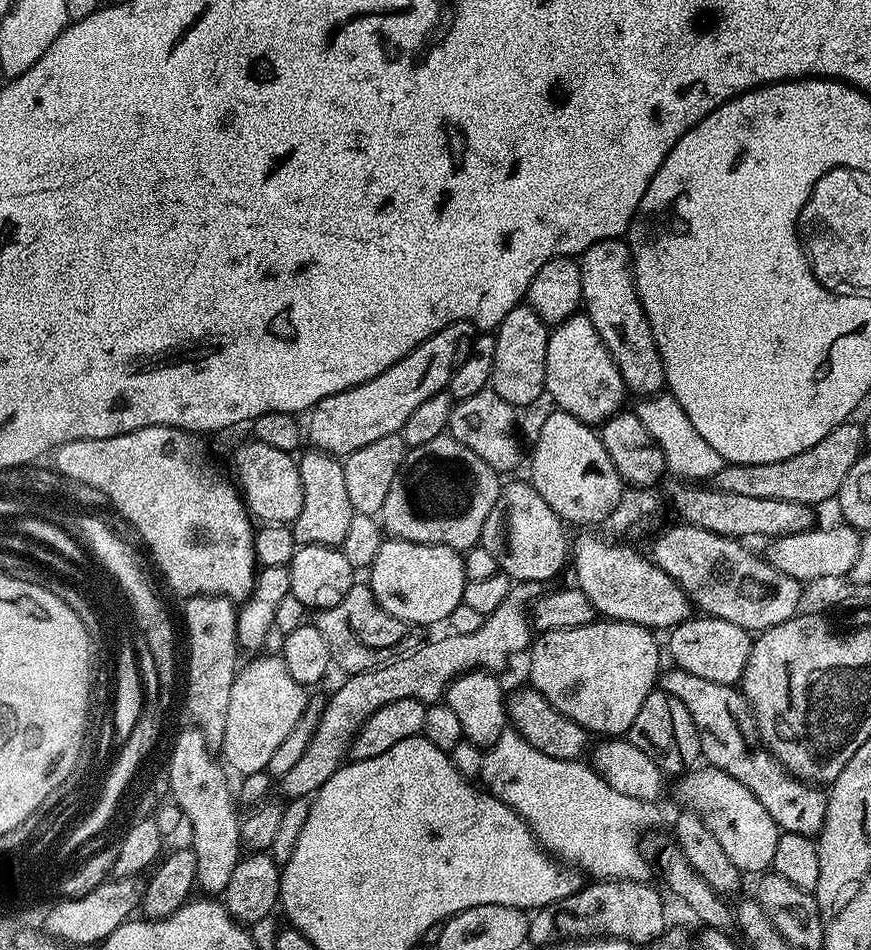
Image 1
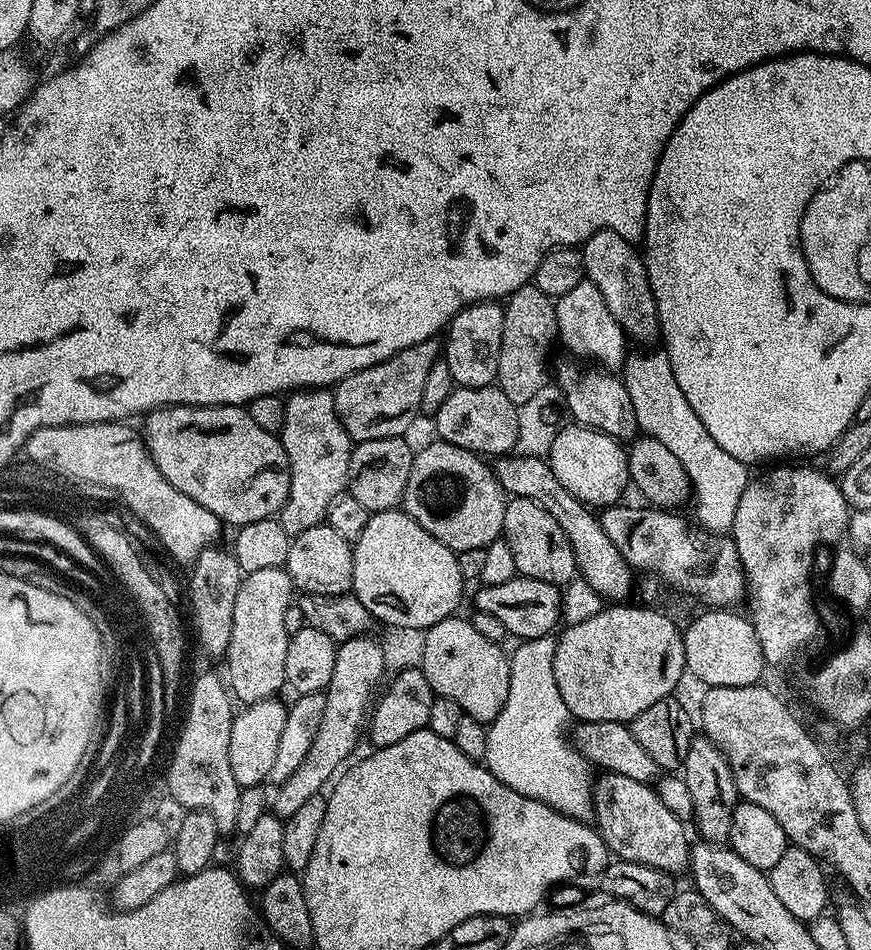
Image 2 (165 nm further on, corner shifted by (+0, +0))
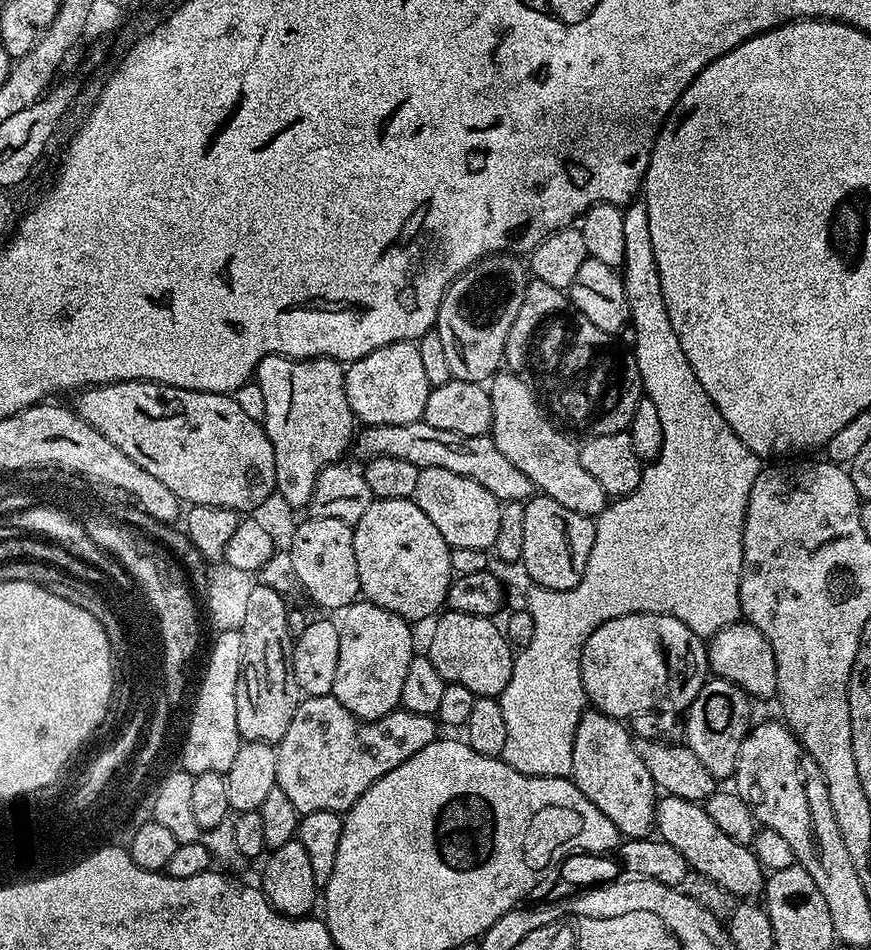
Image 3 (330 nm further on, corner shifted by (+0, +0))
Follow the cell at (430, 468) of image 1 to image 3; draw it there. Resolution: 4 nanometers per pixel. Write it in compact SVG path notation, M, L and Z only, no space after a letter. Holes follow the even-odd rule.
M421 468L418 486L414 486L414 499L422 514L434 522L438 534L446 538L449 548L467 546L470 550L488 550L495 545L502 501L494 498L486 486L478 486L474 478L454 474L454 470Z

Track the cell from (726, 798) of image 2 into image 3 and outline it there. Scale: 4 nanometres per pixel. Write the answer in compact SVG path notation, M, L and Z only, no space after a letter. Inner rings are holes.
M708 678L702 690L698 690L694 702L690 702L686 709L682 720L683 743L718 782L724 782L727 776L729 779L736 771L738 750L750 731L748 719L752 716L752 707L754 704L748 693L734 686L734 682Z

